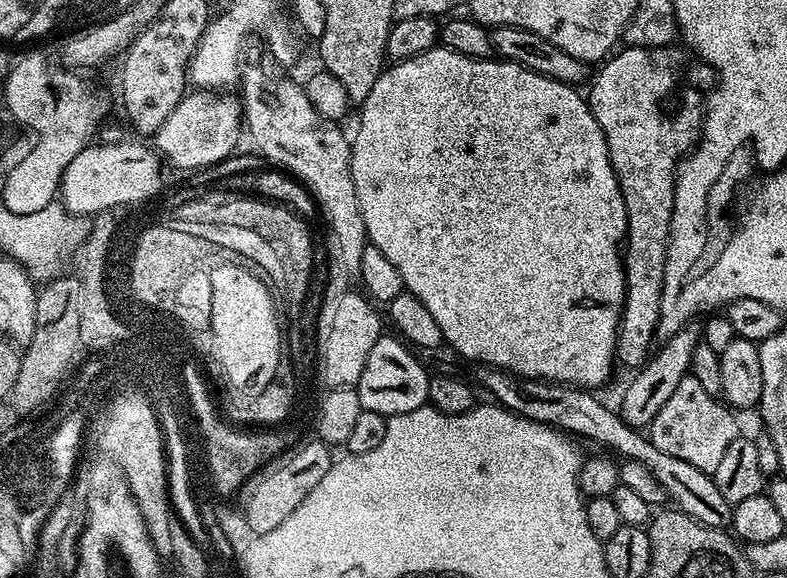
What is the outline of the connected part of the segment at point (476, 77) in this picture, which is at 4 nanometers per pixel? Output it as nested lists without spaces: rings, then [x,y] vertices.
[[[437,46],[417,56],[411,56],[408,60],[395,61],[380,73],[378,82],[374,82],[374,90],[370,90],[370,94],[364,99],[363,104],[359,105],[360,125],[356,128],[356,140],[354,136],[351,141],[352,177],[354,178],[354,190],[358,194],[358,206],[362,210],[362,222],[366,222],[368,243],[378,246],[378,250],[382,250],[382,254],[386,254],[386,259],[398,269],[398,274],[402,274],[405,289],[412,292],[414,298],[418,298],[418,302],[422,302],[422,306],[426,306],[426,310],[430,310],[434,322],[438,322],[438,330],[442,330],[444,344],[447,347],[452,347],[458,355],[465,356],[468,360],[474,360],[473,362],[477,365],[491,365],[493,368],[515,373],[521,378],[555,381],[576,385],[580,389],[596,390],[599,384],[607,382],[608,375],[612,372],[612,364],[614,365],[616,360],[616,331],[620,329],[620,312],[624,309],[624,265],[622,252],[618,245],[628,234],[628,223],[626,222],[626,206],[622,198],[622,190],[618,186],[612,163],[608,157],[608,147],[606,146],[606,138],[602,134],[602,126],[598,126],[594,114],[588,109],[587,99],[581,93],[579,96],[576,92],[579,91],[571,84],[563,84],[554,78],[538,74],[534,70],[524,68],[507,58],[479,60],[478,58],[470,58],[466,54],[458,54],[443,46]]]

